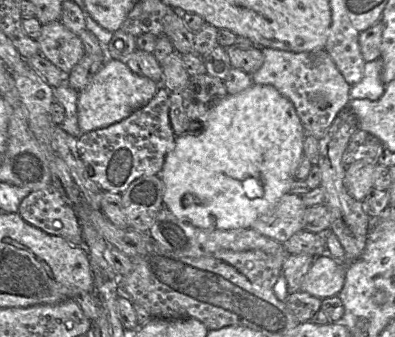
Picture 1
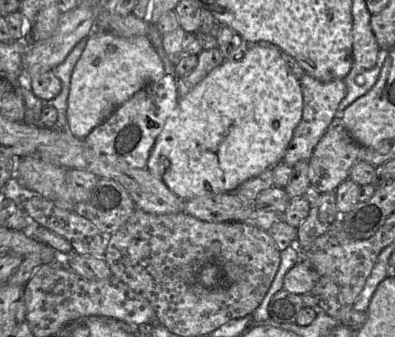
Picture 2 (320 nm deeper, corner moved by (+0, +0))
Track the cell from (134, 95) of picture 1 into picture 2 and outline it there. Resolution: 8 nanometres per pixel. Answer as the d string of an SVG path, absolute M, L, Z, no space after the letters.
M92 31L71 77L67 105L70 132L85 139L136 92L165 74L163 62L149 36L123 38L106 31Z

